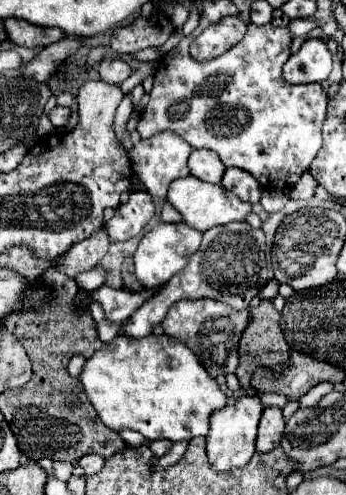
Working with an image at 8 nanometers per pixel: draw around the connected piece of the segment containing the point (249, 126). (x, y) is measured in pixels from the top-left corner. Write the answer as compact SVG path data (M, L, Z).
M249 25L247 39L237 43L221 57L197 63L189 55L189 43L193 35L179 41L157 67L149 103L141 113L137 131L143 139L161 133L175 131L195 149L211 149L227 167L239 167L251 173L265 189L291 189L301 175L309 169L317 151L321 149L321 125L325 119L325 91L319 83L311 85L285 85L281 83L281 65L291 57L291 33L289 27Z

